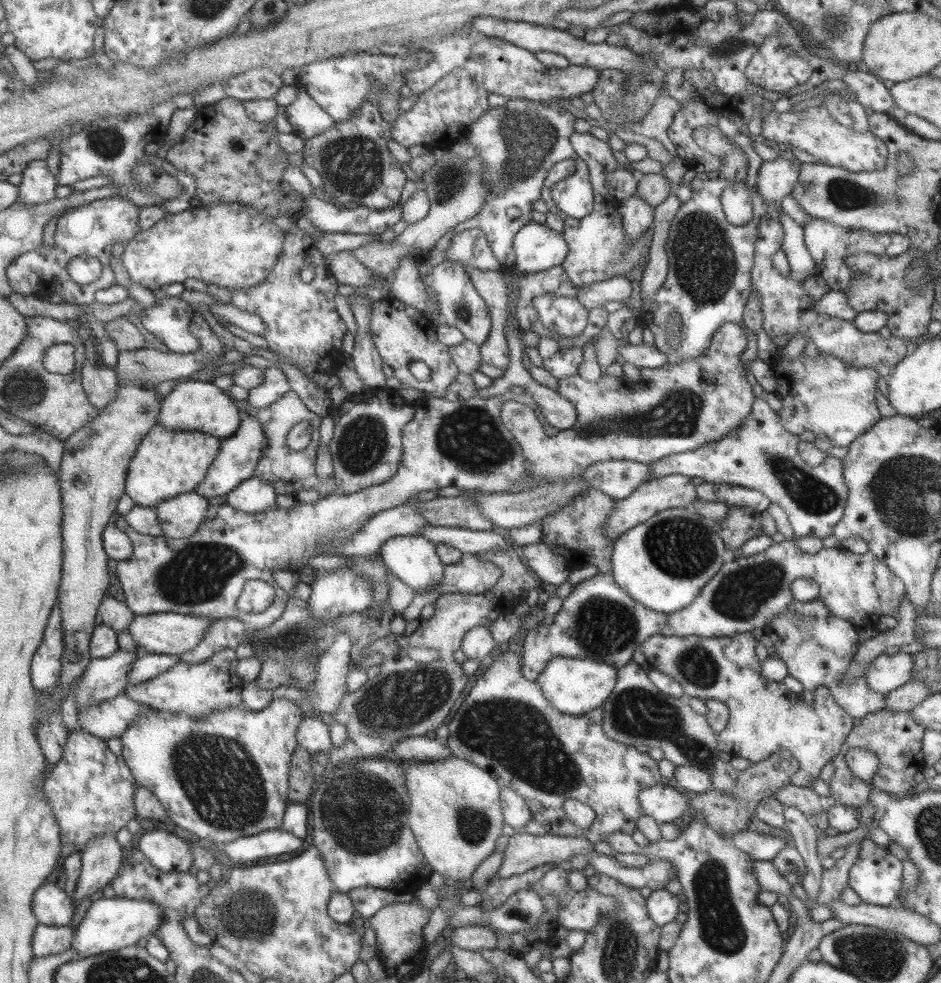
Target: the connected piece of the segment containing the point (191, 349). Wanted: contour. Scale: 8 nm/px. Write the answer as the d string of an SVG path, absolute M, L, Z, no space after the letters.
M158 296L156 304L141 310L139 317L148 333L160 339L171 352L196 353L200 340L189 328L194 312L180 296Z

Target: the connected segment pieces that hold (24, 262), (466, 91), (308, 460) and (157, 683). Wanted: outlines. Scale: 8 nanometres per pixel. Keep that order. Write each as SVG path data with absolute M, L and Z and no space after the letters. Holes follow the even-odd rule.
M120 196L93 200L79 207L72 207L58 218L54 245L42 245L42 248L30 250L16 257L8 265L7 279L14 292L23 295L34 295L39 298L51 294L60 294L64 303L70 305L90 305L95 302L95 292L116 285L116 276L110 266L112 247L116 242L126 246L140 232L140 208L134 202ZM74 257L96 257L102 263L102 274L98 280L81 285L70 278L68 263Z
M462 68L448 72L426 92L419 94L409 112L401 112L391 123L392 139L402 146L423 144L431 150L449 149L458 138L467 137L470 126L489 110L487 90Z
M290 390L280 397L276 402L266 406L266 408L254 409L252 405L247 406L248 414L256 416L260 424L263 425L265 438L267 439L267 446L261 451L260 459L256 465L256 472L254 476L258 476L262 480L272 484L277 494L297 495L300 490L317 490L319 496L324 498L328 494L343 494L338 489L333 475L326 479L320 479L316 475L316 457L318 455L317 449L319 446L320 422L322 417L315 412L312 412L304 401ZM302 420L309 420L313 428L312 441L307 448L303 450L294 451L287 446L286 438L292 430L292 427Z
M234 649L218 651L206 662L200 664L178 661L178 664L175 664L164 674L148 680L148 682L128 684L124 693L130 699L164 711L166 714L180 712L192 716L192 718L208 716L220 708L243 704L241 692L244 682L237 673L238 661Z

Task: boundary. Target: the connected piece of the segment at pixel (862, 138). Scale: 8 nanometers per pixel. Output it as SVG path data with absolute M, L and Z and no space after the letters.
M822 106L804 112L775 112L762 114L760 135L772 142L795 146L812 154L818 163L837 166L850 172L882 170L886 166L888 148L886 143L872 131L860 133L836 122Z

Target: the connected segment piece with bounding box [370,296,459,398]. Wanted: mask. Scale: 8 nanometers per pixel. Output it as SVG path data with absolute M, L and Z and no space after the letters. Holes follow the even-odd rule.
M377 296L371 302L370 335L383 363L392 367L394 377L406 388L431 394L435 398L446 395L450 384L456 380L459 369L452 361L449 348L437 338L437 326L433 320L397 299ZM412 362L424 362L432 374L430 380L417 380L410 372Z

